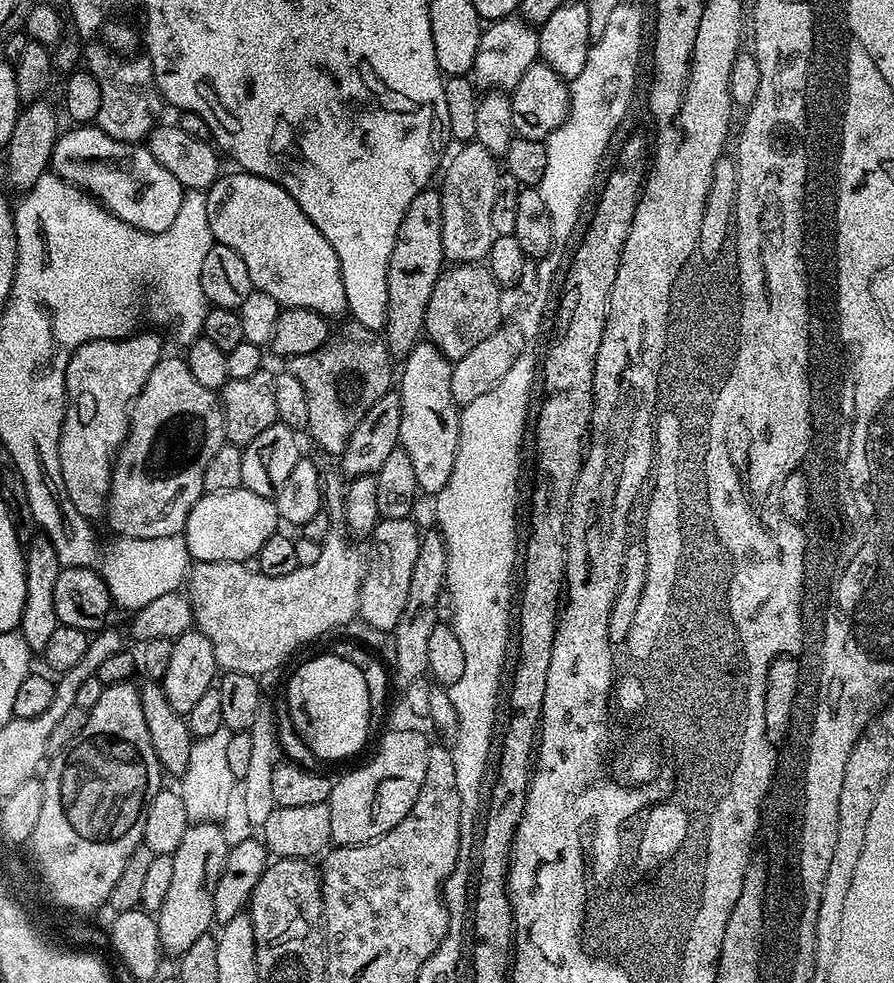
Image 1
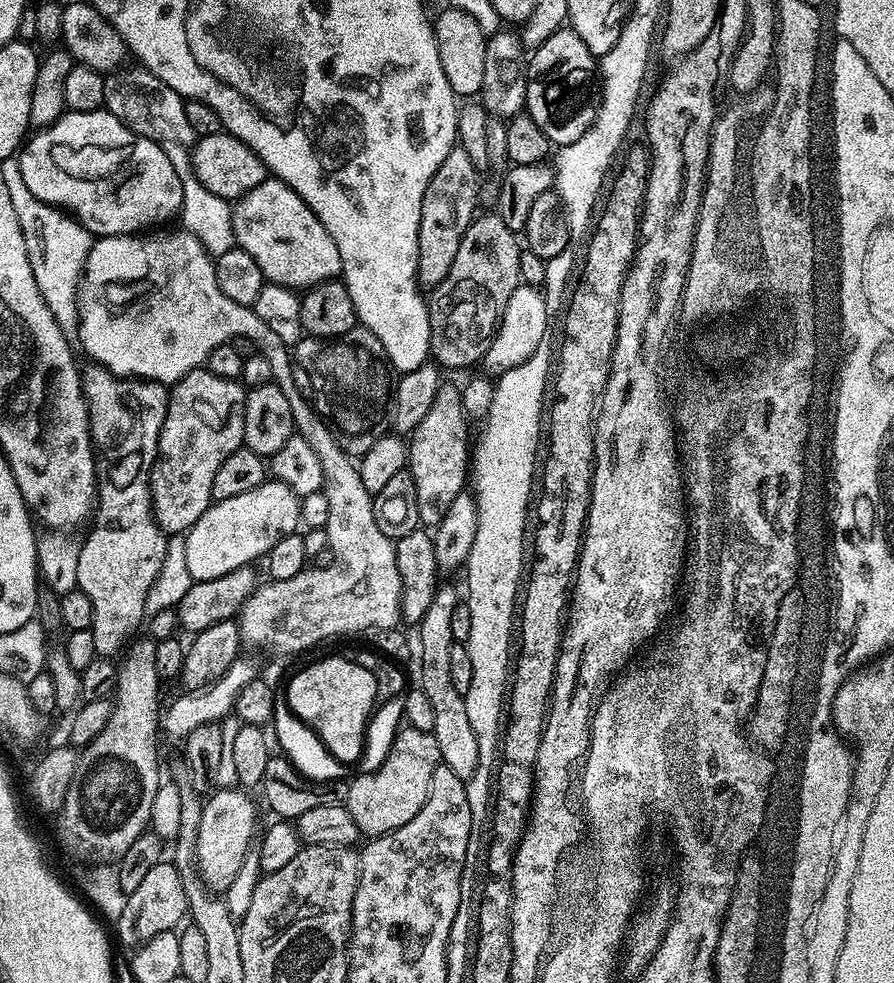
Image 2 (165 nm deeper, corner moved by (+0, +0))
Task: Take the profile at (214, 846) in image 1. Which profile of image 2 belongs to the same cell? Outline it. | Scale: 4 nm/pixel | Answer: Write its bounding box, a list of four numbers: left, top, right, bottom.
[195,786,256,894]

